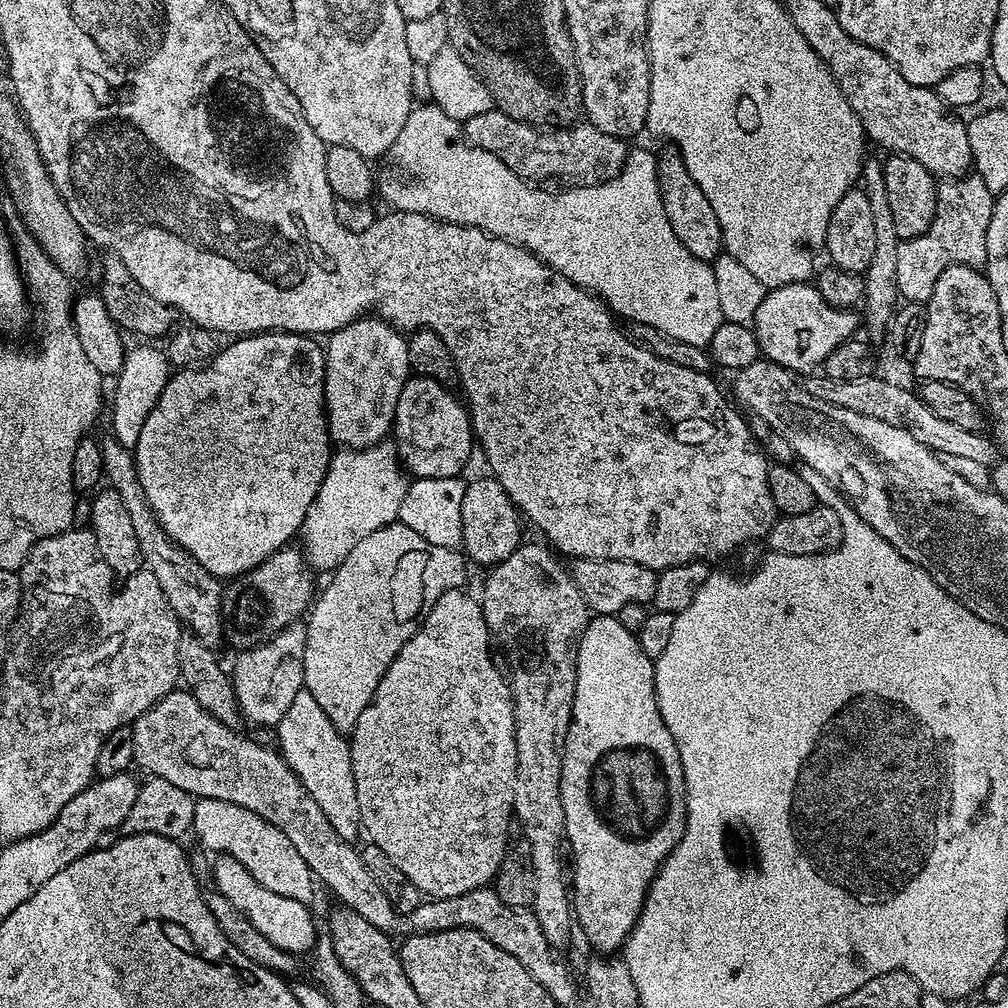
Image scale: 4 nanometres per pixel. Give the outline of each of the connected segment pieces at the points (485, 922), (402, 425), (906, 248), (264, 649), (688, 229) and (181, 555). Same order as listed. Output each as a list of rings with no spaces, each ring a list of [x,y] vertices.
[[[173,690],[163,696],[153,708],[146,710],[132,721],[132,737],[134,738],[134,764],[138,769],[145,768],[148,774],[160,776],[166,782],[174,782],[178,790],[186,790],[194,798],[201,800],[225,800],[234,806],[242,806],[256,816],[261,816],[270,826],[278,829],[291,847],[298,850],[302,862],[311,870],[313,877],[320,880],[337,896],[339,903],[345,908],[354,910],[354,914],[362,914],[370,926],[387,932],[393,937],[407,938],[421,936],[442,930],[455,928],[472,928],[481,932],[494,946],[506,950],[506,954],[514,954],[526,970],[550,994],[557,1006],[572,1004],[576,1000],[576,984],[572,981],[572,972],[568,964],[559,956],[557,949],[546,942],[546,934],[542,934],[542,926],[538,926],[538,918],[528,908],[511,908],[498,898],[495,887],[485,886],[475,888],[466,894],[458,894],[450,898],[425,899],[411,911],[403,911],[384,893],[382,886],[375,880],[374,874],[363,864],[363,858],[355,843],[344,840],[335,833],[334,827],[326,820],[321,807],[318,806],[311,794],[307,792],[303,782],[292,772],[292,768],[284,760],[275,747],[267,748],[256,740],[243,740],[236,728],[227,728],[218,722],[196,701],[187,690]]]
[[[412,374],[402,386],[402,394],[398,394],[394,443],[401,465],[413,477],[459,477],[472,456],[472,448],[474,452],[474,433],[469,409],[461,403],[458,396],[456,401],[455,394],[448,387],[447,383],[429,376]]]
[[[972,175],[941,179],[936,189],[936,209],[930,230],[918,238],[900,241],[896,291],[905,301],[923,305],[930,298],[942,270],[950,266],[965,264],[980,268],[987,261],[986,230],[992,217],[994,193],[986,186],[983,175]]]
[[[297,622],[287,624],[262,644],[248,646],[230,668],[230,683],[236,694],[243,719],[256,724],[276,726],[286,710],[289,710],[294,696],[304,687],[304,655],[306,654],[306,627]]]
[[[675,150],[668,151],[659,155],[656,165],[659,196],[662,198],[666,218],[670,221],[670,228],[690,254],[694,254],[699,260],[711,262],[721,255],[724,248],[718,216],[714,213],[710,200],[702,194],[700,184],[691,178],[680,153]]]
[[[116,440],[99,441],[103,479],[107,487],[113,488],[122,498],[122,506],[126,506],[126,514],[130,514],[130,526],[134,526],[134,538],[138,538],[138,550],[143,567],[154,574],[158,586],[162,586],[162,594],[166,594],[166,602],[170,602],[170,610],[179,618],[187,631],[193,632],[204,644],[216,646],[220,635],[226,632],[226,612],[220,608],[222,600],[222,584],[217,577],[209,574],[201,564],[184,548],[178,547],[166,534],[163,526],[144,496],[138,474],[136,473],[136,457],[128,452]]]

